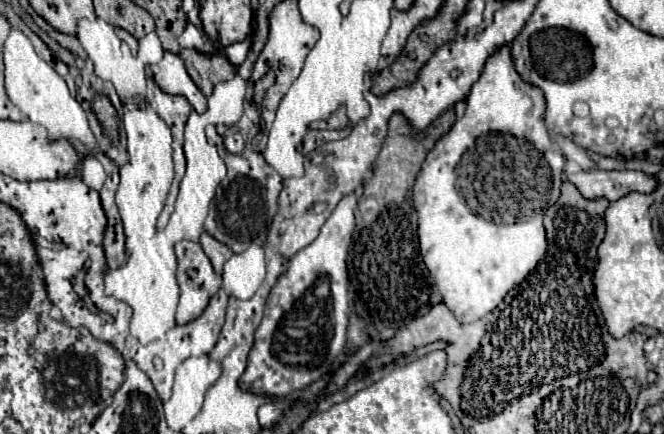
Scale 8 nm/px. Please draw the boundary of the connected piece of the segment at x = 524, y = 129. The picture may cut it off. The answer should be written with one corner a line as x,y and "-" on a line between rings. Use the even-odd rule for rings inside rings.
511,43
501,45
495,49
495,53
489,55
483,73
479,77
479,81
471,87
469,95
467,95
467,111
461,119
457,119
453,123
453,127
449,129
449,133
445,133
435,147
429,151
423,169
417,175
417,181
413,185
413,205
417,209
419,215
419,251
421,257
431,273
431,277
435,279
439,293
443,295
443,303
455,313
455,317
461,323
473,323
477,319
481,319
483,315
487,315
489,311
493,311
503,297
515,289
521,281
525,281
525,277
545,259
547,255
547,235
545,235
545,227
543,227
543,215
545,211
559,199
559,189
563,183
563,163
565,157
561,153
553,151
553,141
549,139
545,121
543,121
543,113
545,113
545,95
541,93
539,87
529,85
527,81
521,79
521,75
515,71
513,65
513,55
511,55

